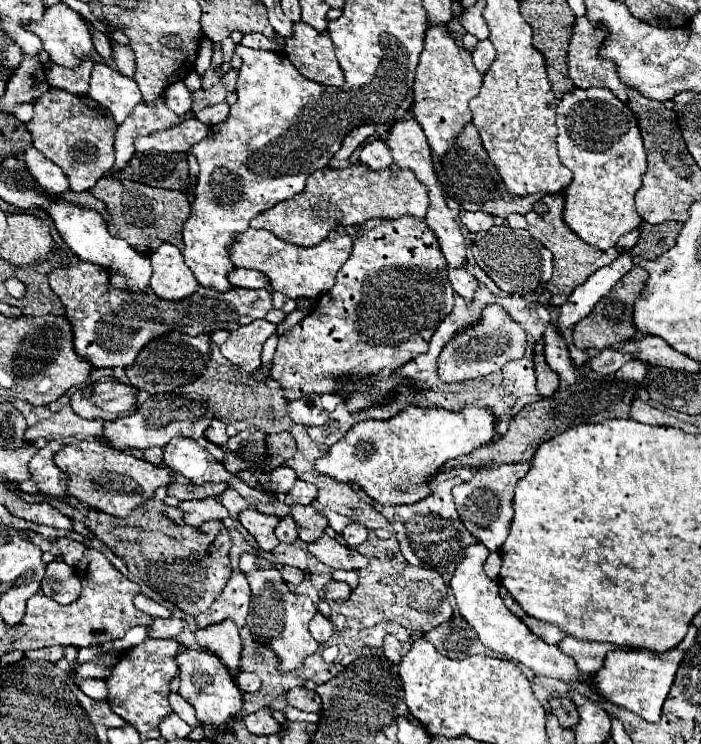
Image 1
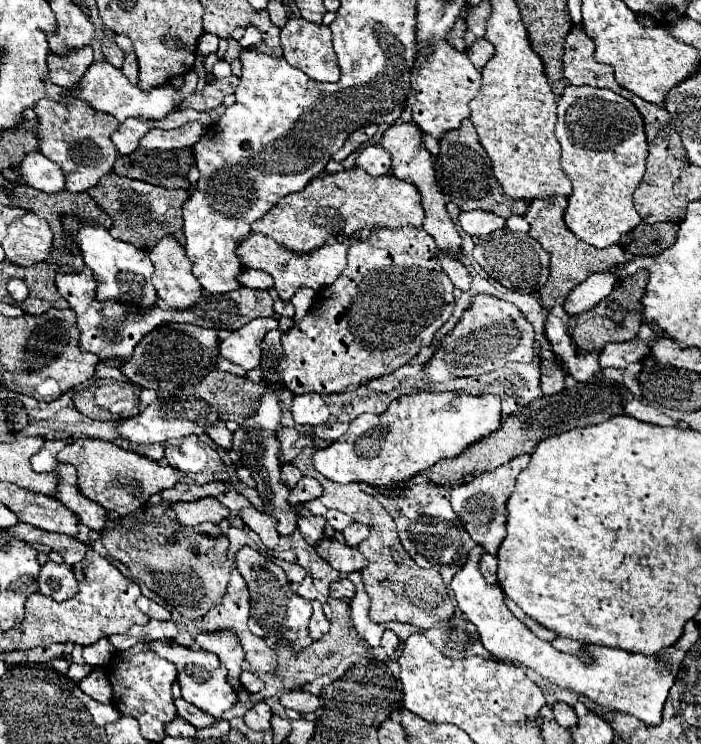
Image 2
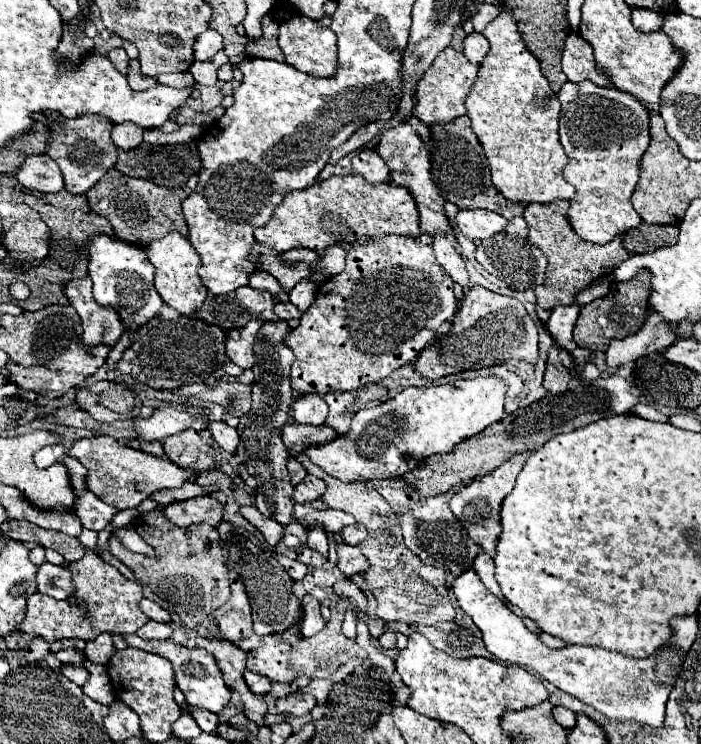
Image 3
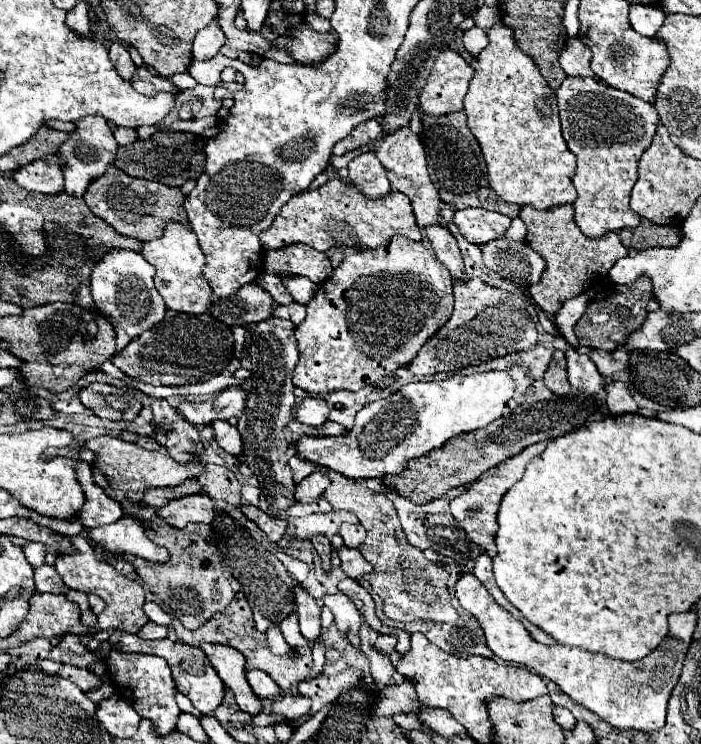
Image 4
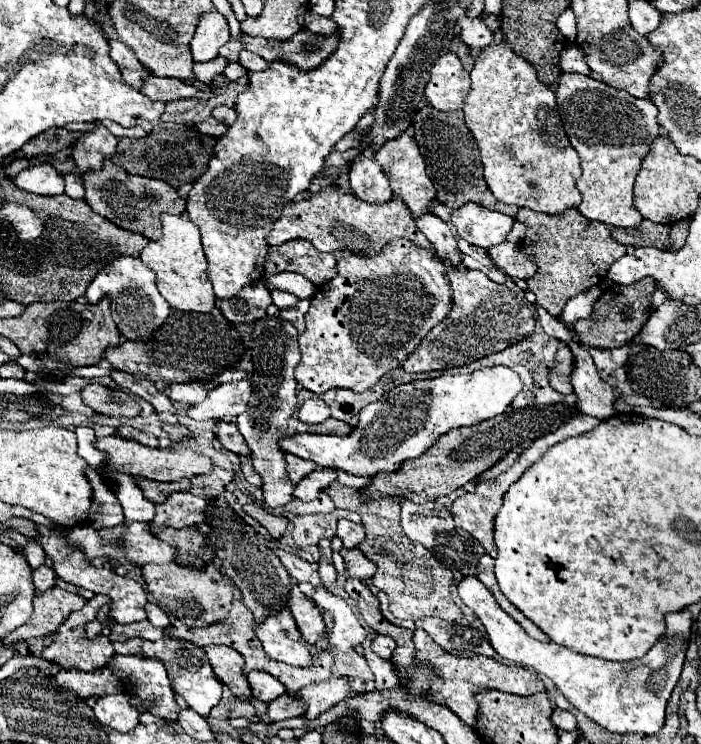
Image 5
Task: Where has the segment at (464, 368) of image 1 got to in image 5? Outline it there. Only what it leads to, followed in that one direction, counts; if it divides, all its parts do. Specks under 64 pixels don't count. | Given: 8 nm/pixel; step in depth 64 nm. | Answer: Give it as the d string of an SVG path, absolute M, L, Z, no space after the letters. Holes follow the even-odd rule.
M450 264L444 266L454 292L452 312L440 324L436 324L412 352L412 356L404 360L402 368L406 372L430 372L444 370L448 366L464 366L482 356L504 350L514 342L520 342L534 330L534 312L526 304L524 292L508 290L506 286L492 282L480 270L454 268Z

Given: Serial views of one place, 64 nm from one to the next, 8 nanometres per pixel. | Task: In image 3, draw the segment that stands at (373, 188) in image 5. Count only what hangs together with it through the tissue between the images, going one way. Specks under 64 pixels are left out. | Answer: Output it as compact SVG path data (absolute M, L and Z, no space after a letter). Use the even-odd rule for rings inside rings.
M362 150L352 158L352 172L360 174L368 184L388 182L388 166L376 150Z

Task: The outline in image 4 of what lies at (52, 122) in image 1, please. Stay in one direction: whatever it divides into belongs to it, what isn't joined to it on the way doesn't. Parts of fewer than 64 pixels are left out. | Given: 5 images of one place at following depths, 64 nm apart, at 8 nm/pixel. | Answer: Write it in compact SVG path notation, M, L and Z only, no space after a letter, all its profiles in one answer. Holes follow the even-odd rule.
M88 116L88 120L76 122L78 128L72 132L70 140L66 140L58 150L58 154L64 156L62 172L64 172L64 182L66 182L66 194L76 196L76 198L82 198L88 184L104 172L104 166L114 162L116 150L118 150L118 142L112 130L108 128L106 120L100 122L100 118L92 118L92 116ZM88 120L98 120L98 122L88 122Z

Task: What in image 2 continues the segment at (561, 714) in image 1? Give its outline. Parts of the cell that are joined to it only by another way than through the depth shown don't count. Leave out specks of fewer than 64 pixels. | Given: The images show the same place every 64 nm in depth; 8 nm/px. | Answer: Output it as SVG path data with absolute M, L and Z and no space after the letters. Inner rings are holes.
M564 702L554 704L554 706L552 706L552 712L554 712L554 716L556 716L556 722L560 722L560 726L564 726L564 728L572 728L572 726L576 726L576 722L578 722L576 712L574 712L568 704L564 704Z

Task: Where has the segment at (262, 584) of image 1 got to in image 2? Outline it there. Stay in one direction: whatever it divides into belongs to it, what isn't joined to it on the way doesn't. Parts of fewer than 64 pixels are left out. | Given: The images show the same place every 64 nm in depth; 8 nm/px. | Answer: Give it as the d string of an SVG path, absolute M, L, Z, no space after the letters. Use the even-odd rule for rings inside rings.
M250 546L240 548L236 552L234 560L236 560L238 572L242 574L242 578L248 584L248 590L250 590L250 602L252 602L250 620L248 620L250 630L256 636L264 636L264 638L276 636L282 642L292 644L294 650L306 648L312 642L312 638L308 636L308 620L312 614L312 606L308 604L308 600L300 598L298 594L294 594L290 590L290 580L286 578L286 572Z

